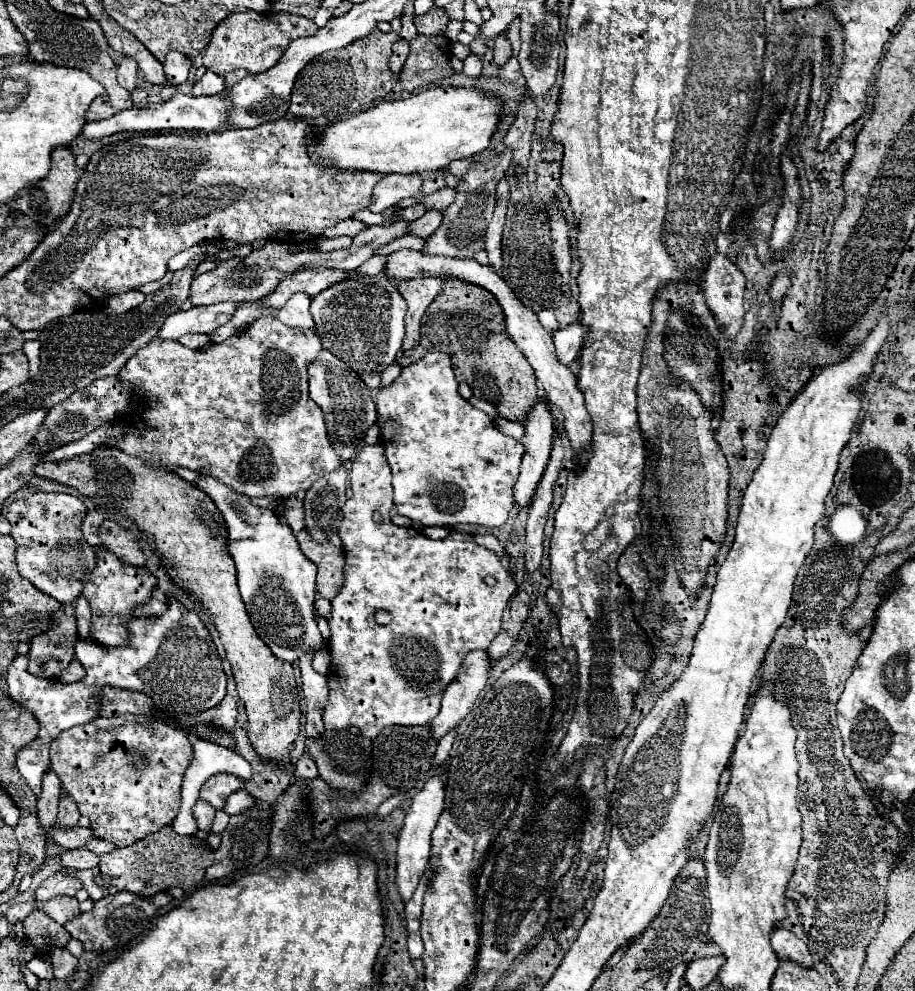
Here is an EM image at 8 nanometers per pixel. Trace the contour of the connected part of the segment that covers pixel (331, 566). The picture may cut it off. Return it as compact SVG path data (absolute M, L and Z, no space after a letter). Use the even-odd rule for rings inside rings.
M303 530L297 534L297 540L303 554L319 566L317 592L327 600L333 600L333 596L337 596L343 584L343 568L345 568L343 550L335 548L331 542L317 542Z

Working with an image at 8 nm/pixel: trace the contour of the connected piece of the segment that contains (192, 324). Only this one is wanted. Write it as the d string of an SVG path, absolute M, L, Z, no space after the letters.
M219 302L213 306L195 306L185 312L175 312L173 316L167 316L159 330L159 336L167 340L179 340L181 336L193 332L211 334L217 326L227 324L239 306L241 304Z

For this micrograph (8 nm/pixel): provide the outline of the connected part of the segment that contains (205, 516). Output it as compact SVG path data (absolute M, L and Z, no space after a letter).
M101 446L89 454L69 460L39 462L33 472L41 478L77 488L79 494L95 498L95 504L101 504L101 508L107 504L127 514L105 518L123 518L119 520L121 524L135 524L139 538L161 554L163 566L175 582L159 584L161 590L187 604L187 608L191 608L191 602L199 604L205 616L215 622L233 668L237 694L245 704L249 720L247 736L255 752L267 764L271 760L279 766L289 764L289 760L283 758L289 756L289 746L295 742L301 728L293 666L275 658L269 646L259 640L255 628L251 626L245 604L237 592L235 562L227 552L227 528L213 500L177 474L145 464L145 460L127 456L119 448L111 446Z

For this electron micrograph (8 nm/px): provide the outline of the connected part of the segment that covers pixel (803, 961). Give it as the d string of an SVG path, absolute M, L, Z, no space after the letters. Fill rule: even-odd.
M777 928L771 934L771 944L773 950L779 958L787 958L797 962L801 968L813 968L813 958L805 946L803 940L799 940L793 932L785 930L785 928Z

